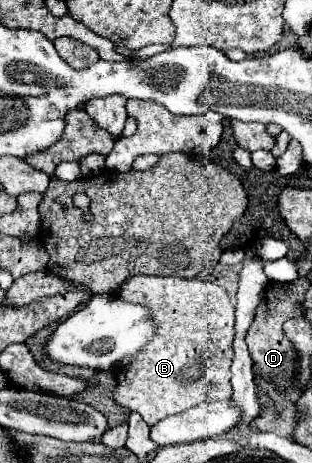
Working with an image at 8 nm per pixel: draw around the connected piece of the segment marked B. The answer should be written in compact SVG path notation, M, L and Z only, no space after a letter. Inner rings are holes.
M130 276L130 280L126 280L114 292L114 296L124 302L148 306L156 326L156 334L146 344L146 348L138 350L130 358L118 360L114 366L114 374L118 380L114 388L114 402L118 406L138 412L148 426L154 426L162 418L180 414L204 400L226 400L232 396L230 364L234 356L234 304L222 286L204 280L186 280L178 276Z

